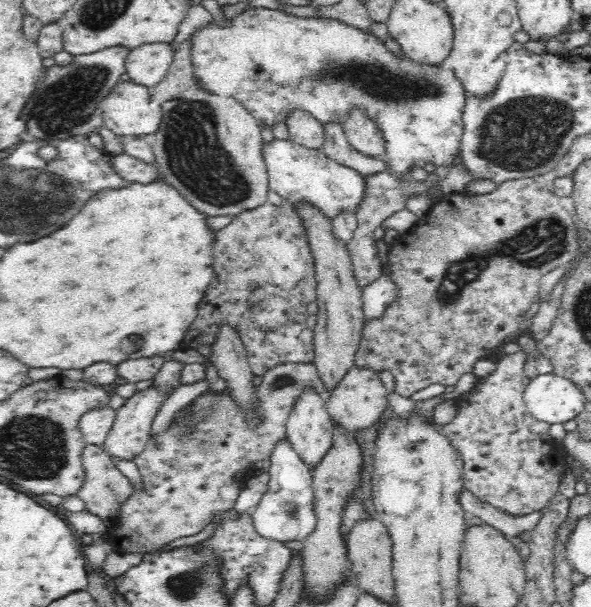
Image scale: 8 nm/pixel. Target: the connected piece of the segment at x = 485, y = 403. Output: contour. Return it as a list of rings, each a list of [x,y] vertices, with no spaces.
[[[519,351],[515,352],[515,354],[511,355],[503,355],[497,358],[496,370],[491,372],[491,374],[486,375],[483,378],[478,379],[474,387],[469,390],[469,392],[465,392],[456,400],[457,406],[457,414],[455,414],[455,418],[451,420],[448,424],[439,424],[436,426],[438,432],[442,434],[448,440],[450,446],[454,450],[454,454],[460,458],[460,477],[463,484],[463,489],[469,490],[479,501],[482,501],[485,504],[491,505],[491,507],[497,509],[497,511],[501,513],[505,513],[505,515],[509,515],[511,517],[521,517],[526,516],[527,514],[531,514],[531,512],[537,512],[537,510],[541,510],[551,502],[551,500],[559,493],[559,486],[561,484],[561,478],[563,478],[563,462],[559,460],[556,462],[556,458],[553,456],[553,438],[549,435],[549,423],[541,422],[536,418],[533,418],[530,412],[526,409],[523,393],[528,383],[528,378],[523,375],[523,367],[525,366],[526,356]]]

